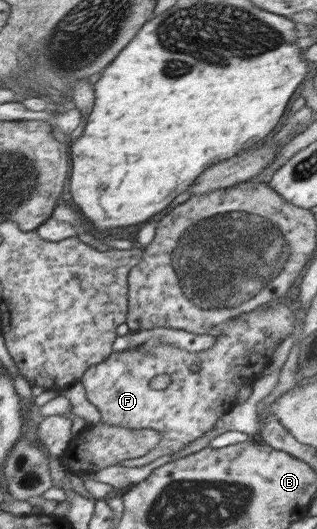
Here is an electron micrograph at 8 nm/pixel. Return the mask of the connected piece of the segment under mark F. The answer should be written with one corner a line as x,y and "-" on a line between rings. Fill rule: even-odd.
283,299
272,300
221,326
222,334
206,351
186,351
171,345
161,345
153,351
112,351
104,361
89,367
80,381
87,400
100,411
101,423
130,429
150,428
161,435
158,445
150,453
119,464
142,467
162,456
177,453
210,431
218,418
237,404
240,387
252,385
262,377
271,355
282,339
291,335
296,320
294,313
283,304
-
193,363
199,363
198,372
190,370
-
164,373
170,375
171,383
162,390
152,389
150,381

